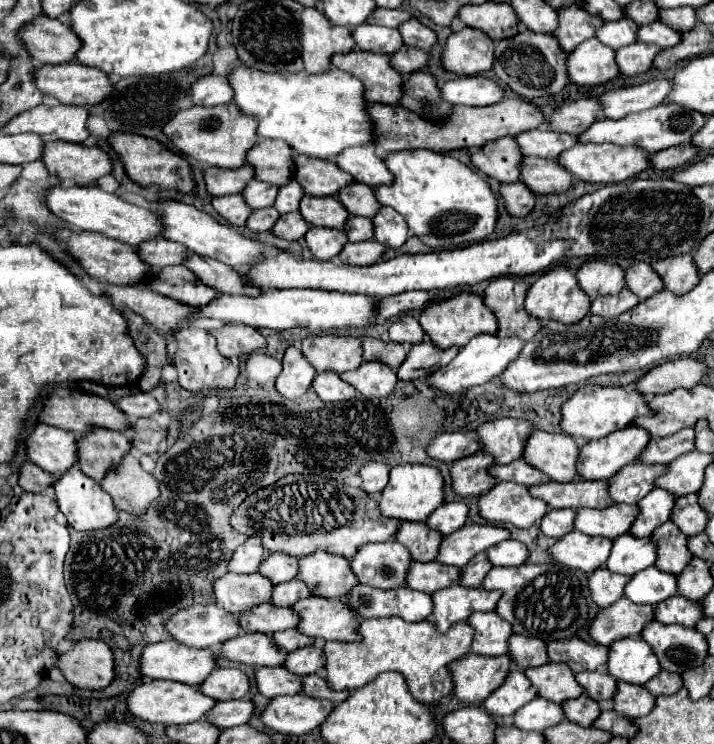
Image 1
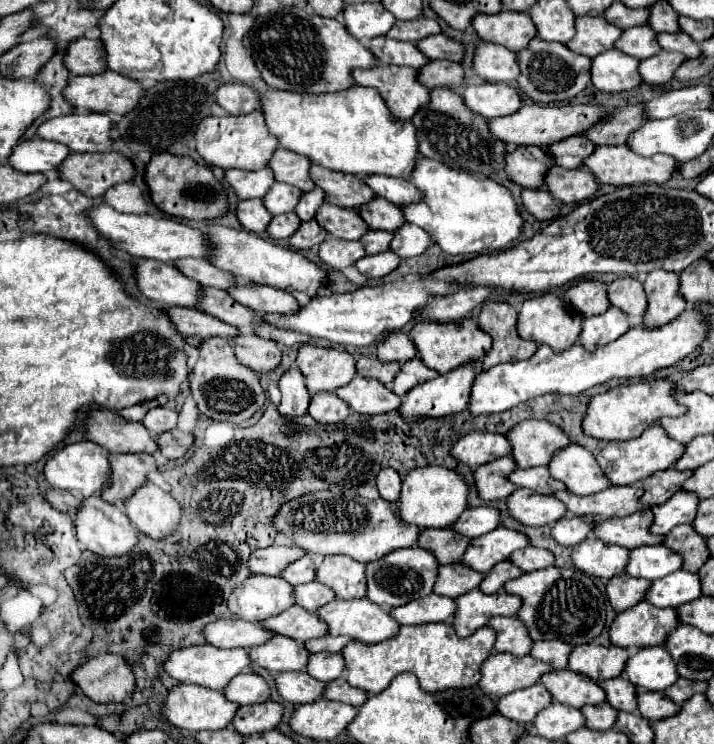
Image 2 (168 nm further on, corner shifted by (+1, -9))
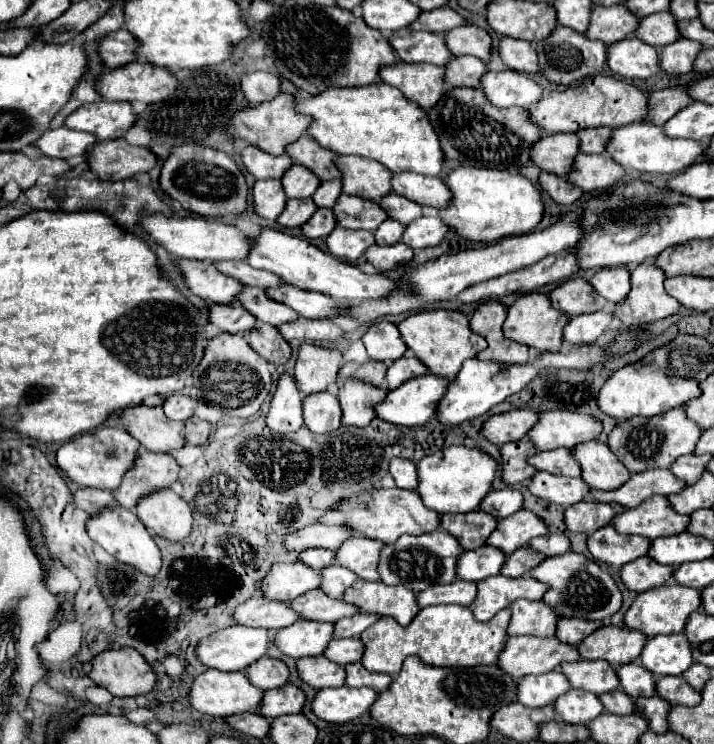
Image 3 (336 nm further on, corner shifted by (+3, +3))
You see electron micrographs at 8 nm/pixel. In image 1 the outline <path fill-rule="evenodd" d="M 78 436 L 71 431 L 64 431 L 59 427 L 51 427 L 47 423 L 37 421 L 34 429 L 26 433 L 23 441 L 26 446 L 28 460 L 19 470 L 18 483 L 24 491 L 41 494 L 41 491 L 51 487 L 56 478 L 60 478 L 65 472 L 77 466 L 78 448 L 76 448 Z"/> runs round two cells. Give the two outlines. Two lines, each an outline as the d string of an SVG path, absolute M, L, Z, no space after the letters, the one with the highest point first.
M37 421L34 429L24 435L23 441L28 460L53 477L60 478L72 467L77 466L77 438L71 431Z
M26 460L19 470L18 483L24 491L41 494L41 491L51 487L56 478L52 474L47 473L41 467L37 467L35 463Z

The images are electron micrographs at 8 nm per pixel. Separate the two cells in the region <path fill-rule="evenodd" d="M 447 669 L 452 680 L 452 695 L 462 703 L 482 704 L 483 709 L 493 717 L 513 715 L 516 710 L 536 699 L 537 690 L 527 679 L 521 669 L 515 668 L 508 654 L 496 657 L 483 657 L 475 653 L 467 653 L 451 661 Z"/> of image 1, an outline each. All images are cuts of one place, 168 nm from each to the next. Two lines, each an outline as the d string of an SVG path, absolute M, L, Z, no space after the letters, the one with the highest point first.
M469 652L447 666L453 684L452 695L470 706L482 704L502 685L513 667L508 654L483 657Z
M511 668L502 685L482 702L483 709L493 717L513 715L516 710L536 699L537 690L518 668Z

